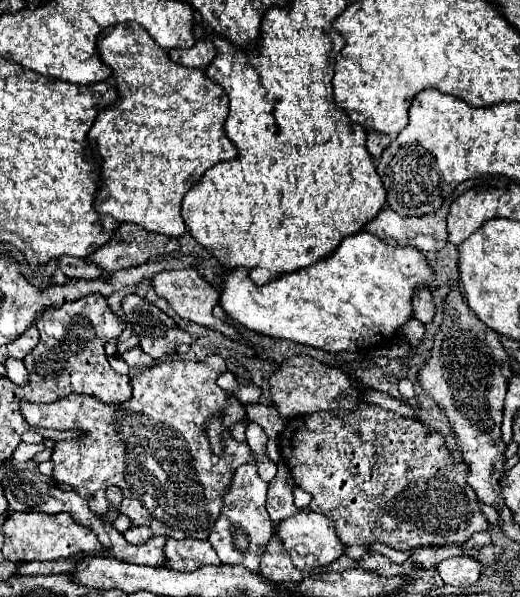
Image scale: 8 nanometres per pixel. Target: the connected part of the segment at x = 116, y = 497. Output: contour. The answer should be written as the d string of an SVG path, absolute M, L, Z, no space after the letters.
M109 487L107 489L107 497L109 497L109 513L97 515L97 517L101 517L103 521L113 523L119 517L119 507L121 507L121 501L123 501L123 493L117 487Z

